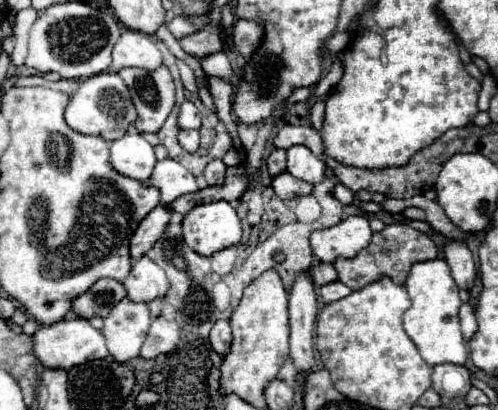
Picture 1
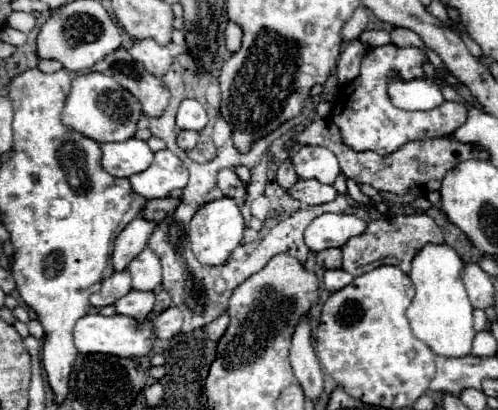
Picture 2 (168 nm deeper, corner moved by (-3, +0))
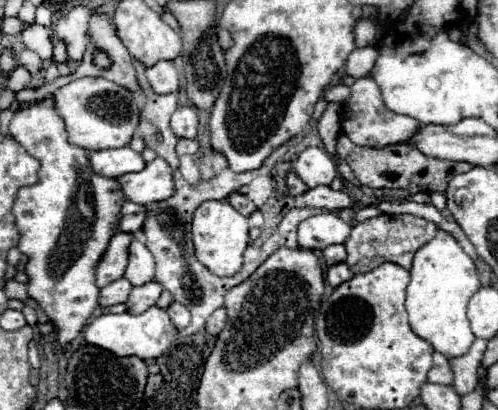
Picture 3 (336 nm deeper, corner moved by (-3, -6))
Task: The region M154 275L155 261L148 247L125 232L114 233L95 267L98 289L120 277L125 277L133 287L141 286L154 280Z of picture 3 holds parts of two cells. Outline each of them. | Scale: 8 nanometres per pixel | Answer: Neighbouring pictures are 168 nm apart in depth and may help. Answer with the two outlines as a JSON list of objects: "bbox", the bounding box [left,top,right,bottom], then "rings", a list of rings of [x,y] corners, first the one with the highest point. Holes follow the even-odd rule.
[{"bbox":[95,232,133,289],"rings":[[[125,232],[114,233],[108,247],[95,267],[95,283],[98,289],[104,288],[113,280],[125,277],[125,265],[128,261],[129,241],[133,236]]]},{"bbox":[125,238,155,287],"rings":[[[133,238],[132,241],[129,241],[125,278],[131,282],[133,287],[136,287],[151,282],[154,280],[154,275],[155,261],[152,253],[145,243]]]}]

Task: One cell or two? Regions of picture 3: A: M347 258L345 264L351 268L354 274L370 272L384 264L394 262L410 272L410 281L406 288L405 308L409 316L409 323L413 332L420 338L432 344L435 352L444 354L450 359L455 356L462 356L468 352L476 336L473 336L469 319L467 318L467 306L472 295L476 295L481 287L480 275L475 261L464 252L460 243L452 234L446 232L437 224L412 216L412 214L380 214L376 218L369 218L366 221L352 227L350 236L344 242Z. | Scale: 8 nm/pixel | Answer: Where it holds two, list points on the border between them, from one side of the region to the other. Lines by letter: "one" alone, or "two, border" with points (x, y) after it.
A: two, border (437, 227), (433, 237), (426, 241), (413, 255), (409, 271)

